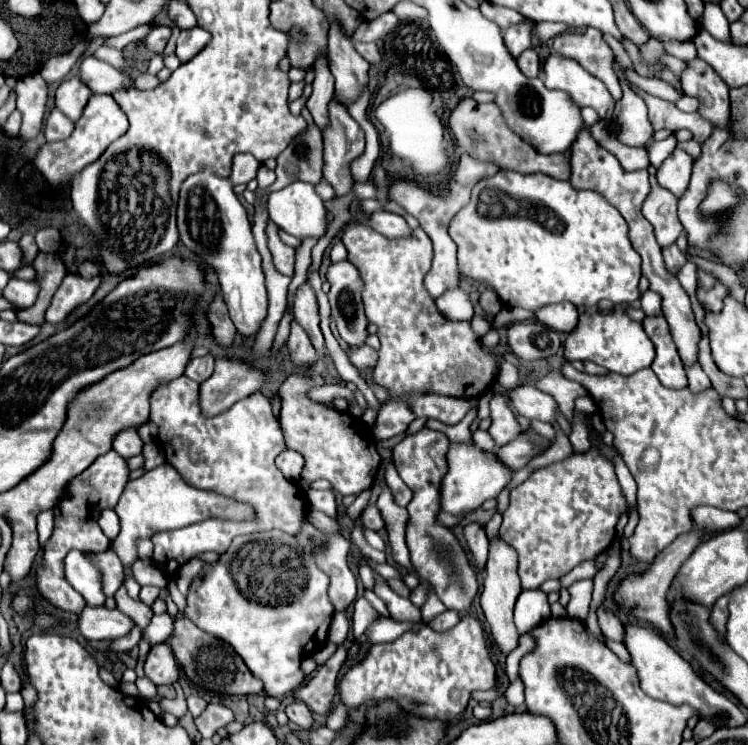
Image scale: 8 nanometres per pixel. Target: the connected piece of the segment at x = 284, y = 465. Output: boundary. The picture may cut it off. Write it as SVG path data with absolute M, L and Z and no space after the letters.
M283 451L279 457L277 457L277 467L281 469L281 473L291 479L291 481L299 481L301 477L301 471L303 471L303 465L305 465L305 459L303 455L299 455L297 451Z

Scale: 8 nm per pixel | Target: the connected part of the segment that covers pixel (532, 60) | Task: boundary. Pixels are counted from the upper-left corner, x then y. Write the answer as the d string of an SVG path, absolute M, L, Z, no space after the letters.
M533 49L525 51L525 55L521 55L521 59L517 59L517 65L519 65L523 75L539 77L539 57L537 57L537 53Z

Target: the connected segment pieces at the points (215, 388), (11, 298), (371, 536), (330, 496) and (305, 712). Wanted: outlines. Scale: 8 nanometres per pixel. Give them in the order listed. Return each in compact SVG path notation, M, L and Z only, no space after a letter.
M217 357L213 375L201 383L201 409L213 417L231 407L239 399L257 393L267 379L267 373L241 359Z
M11 279L7 287L3 289L3 297L19 311L27 309L35 303L39 293L39 287L35 281L23 281L23 279Z
M364 527L364 537L366 542L374 549L384 551L386 544L377 532L374 532L367 527Z
M309 489L307 491L307 501L311 503L311 509L323 511L325 515L337 519L337 501L335 501L335 493L333 491Z
M293 701L291 705L285 707L285 713L287 713L289 721L299 725L301 729L311 729L313 727L313 713L307 709L307 705L303 701Z

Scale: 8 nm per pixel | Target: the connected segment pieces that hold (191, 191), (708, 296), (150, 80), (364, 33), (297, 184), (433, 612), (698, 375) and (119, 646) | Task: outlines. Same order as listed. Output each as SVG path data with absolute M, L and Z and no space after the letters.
M209 169L189 175L179 193L177 227L181 241L217 271L223 301L237 331L241 335L255 335L267 315L265 275L261 269L261 255L251 233L251 223L247 219L245 207L233 193L231 181L215 175Z
M715 281L715 285L711 287L711 289L697 289L697 299L699 299L699 303L707 309L707 311L711 311L711 313L719 313L721 311L721 307L723 307L723 301L725 301L725 297L729 297L731 295L731 289L723 283L723 281Z
M143 73L139 79L135 79L137 89L155 89L159 85L161 85L161 79L155 75L149 75L149 73Z
M385 13L385 15L377 17L377 21L373 21L373 23L361 23L361 25L353 31L351 39L353 39L353 41L363 41L363 43L375 43L375 41L379 41L379 39L385 39L387 33L389 33L397 23L399 23L399 19L397 19L395 13Z
M293 181L291 185L283 187L281 191L275 191L269 195L269 219L275 221L289 235L295 235L299 239L305 239L305 237L319 239L319 237L323 237L323 233L327 229L323 201L315 193L315 187L305 181Z
M429 595L427 597L427 603L421 607L421 619L425 621L425 623L429 623L433 617L437 617L439 613L443 613L445 611L445 605L437 599L437 595Z
M697 363L697 367L689 367L687 377L689 377L689 389L691 389L691 393L701 393L701 391L705 391L705 389L711 387L709 377L701 371L699 363Z
M135 625L135 627L133 627L129 635L121 637L121 639L116 639L112 641L108 650L110 652L116 653L127 652L139 643L140 638L141 638L141 629L139 629L138 625Z

